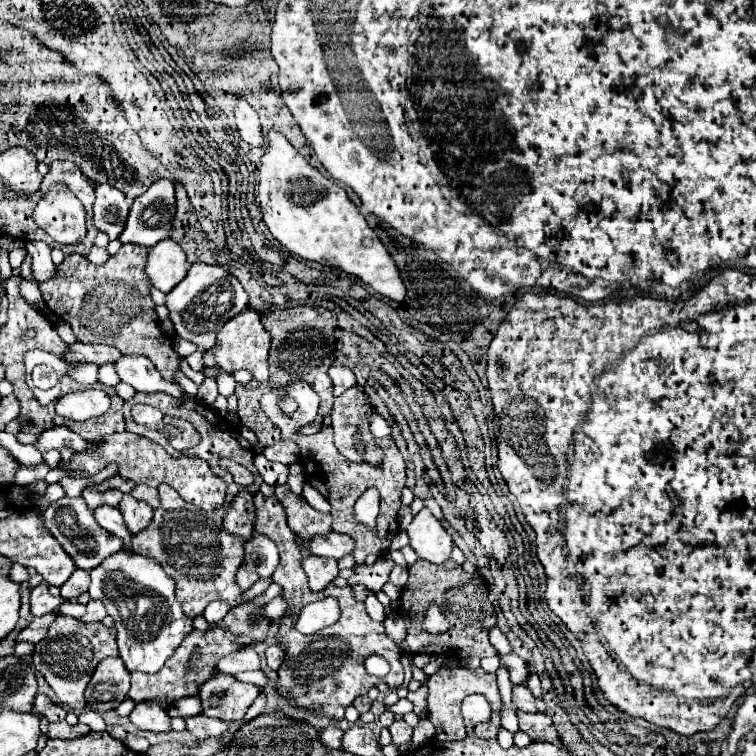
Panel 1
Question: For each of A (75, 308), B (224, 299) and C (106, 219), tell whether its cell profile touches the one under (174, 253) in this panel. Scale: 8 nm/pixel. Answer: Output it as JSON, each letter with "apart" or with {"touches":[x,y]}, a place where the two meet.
{"A":{"touches":[145,270]},"B":{"touches":[180,281]},"C":"apart"}

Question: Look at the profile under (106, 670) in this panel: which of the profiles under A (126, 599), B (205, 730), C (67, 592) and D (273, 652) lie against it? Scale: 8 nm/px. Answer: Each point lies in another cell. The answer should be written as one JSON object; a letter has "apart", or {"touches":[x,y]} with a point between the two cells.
{"A":{"touches":[124,664]},"B":"apart","C":"apart","D":"apart"}

